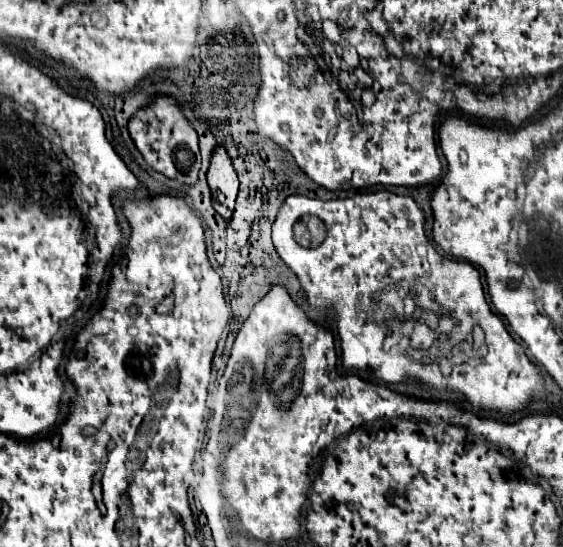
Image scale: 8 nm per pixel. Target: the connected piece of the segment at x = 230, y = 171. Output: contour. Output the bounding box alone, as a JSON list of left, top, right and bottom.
[208,145,238,221]

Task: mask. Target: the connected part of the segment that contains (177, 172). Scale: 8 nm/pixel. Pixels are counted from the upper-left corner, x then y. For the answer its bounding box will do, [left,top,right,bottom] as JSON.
[130,97,200,187]

